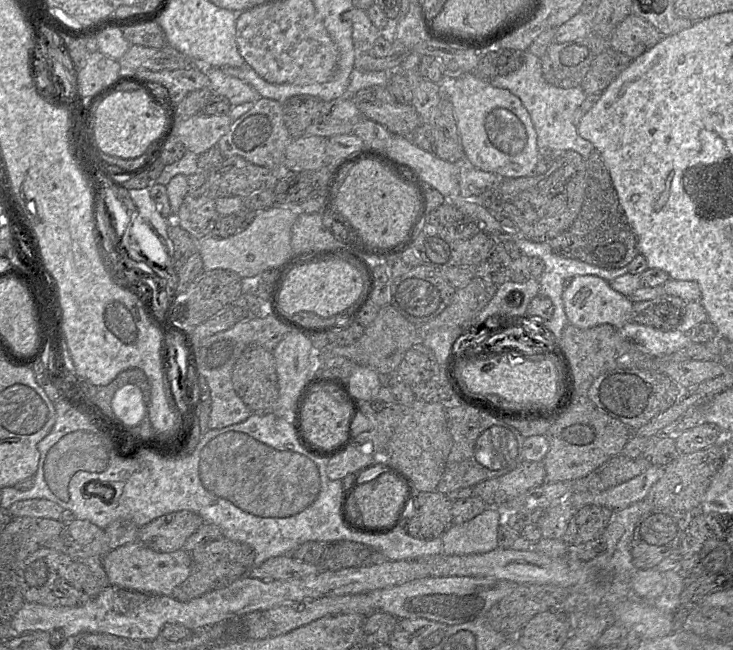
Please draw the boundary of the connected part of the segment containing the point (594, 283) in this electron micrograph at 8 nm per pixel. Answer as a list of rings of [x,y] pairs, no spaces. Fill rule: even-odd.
[[[578,275],[565,286],[562,299],[568,323],[581,329],[609,324],[620,329],[632,321],[633,302],[615,291],[609,282],[594,275]]]

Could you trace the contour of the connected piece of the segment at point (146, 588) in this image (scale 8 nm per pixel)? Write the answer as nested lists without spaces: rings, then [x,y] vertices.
[[[139,541],[110,550],[101,561],[110,585],[152,595],[171,596],[173,590],[191,573],[190,552],[184,549],[159,552]]]

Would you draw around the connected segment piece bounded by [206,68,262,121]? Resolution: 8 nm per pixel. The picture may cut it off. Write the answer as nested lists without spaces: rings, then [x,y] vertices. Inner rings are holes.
[[[208,68],[206,70],[213,93],[225,96],[233,106],[228,114],[232,121],[251,110],[254,103],[262,98],[251,85],[225,74],[222,69]]]

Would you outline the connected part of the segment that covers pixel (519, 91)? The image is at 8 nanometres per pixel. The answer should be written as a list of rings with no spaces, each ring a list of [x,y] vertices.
[[[525,52],[523,63],[518,70],[492,78],[489,82],[497,88],[507,89],[520,99],[531,117],[538,148],[550,148],[557,153],[576,151],[585,159],[594,151],[592,143],[578,134],[574,124],[574,113],[585,100],[585,92],[581,87],[563,89],[548,84],[542,76],[541,60],[537,55]]]

